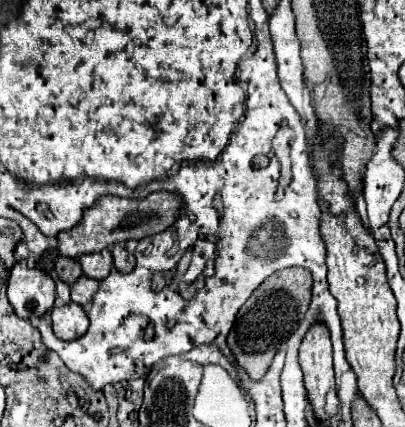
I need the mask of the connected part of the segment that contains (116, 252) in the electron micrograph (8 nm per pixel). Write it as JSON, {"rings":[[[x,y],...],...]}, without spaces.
{"rings":[[[120,244],[114,246],[112,256],[114,256],[114,266],[116,266],[118,272],[128,274],[128,272],[134,270],[134,266],[136,266],[136,258],[134,258],[134,256],[124,248],[124,246],[120,246]]]}

